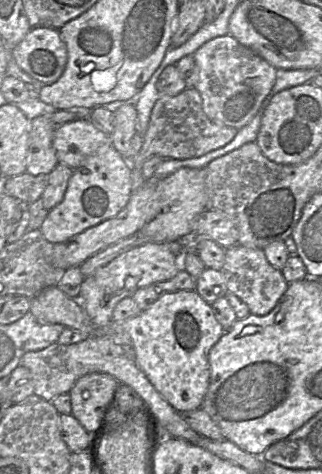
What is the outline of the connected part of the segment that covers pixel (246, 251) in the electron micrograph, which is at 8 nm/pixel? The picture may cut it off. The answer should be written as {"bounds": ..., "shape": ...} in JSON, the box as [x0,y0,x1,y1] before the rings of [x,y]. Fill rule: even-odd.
{"bounds":[221,244,289,315],"shape":[[[240,244],[225,249],[221,271],[228,291],[246,303],[250,313],[256,315],[269,313],[285,293],[289,284],[282,271],[269,263],[262,249]]]}

